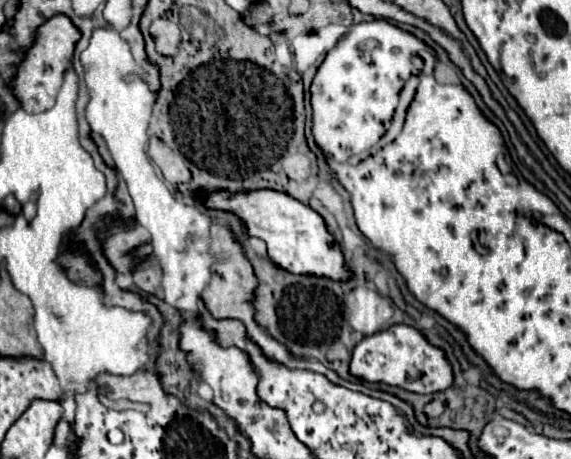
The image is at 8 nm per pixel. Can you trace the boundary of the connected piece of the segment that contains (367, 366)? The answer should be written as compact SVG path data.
M395 324L383 332L365 336L353 350L353 358L349 364L351 376L375 384L399 386L407 392L415 394L433 394L446 390L453 384L453 370L451 364L445 360L445 354L431 346L421 332L411 326Z

